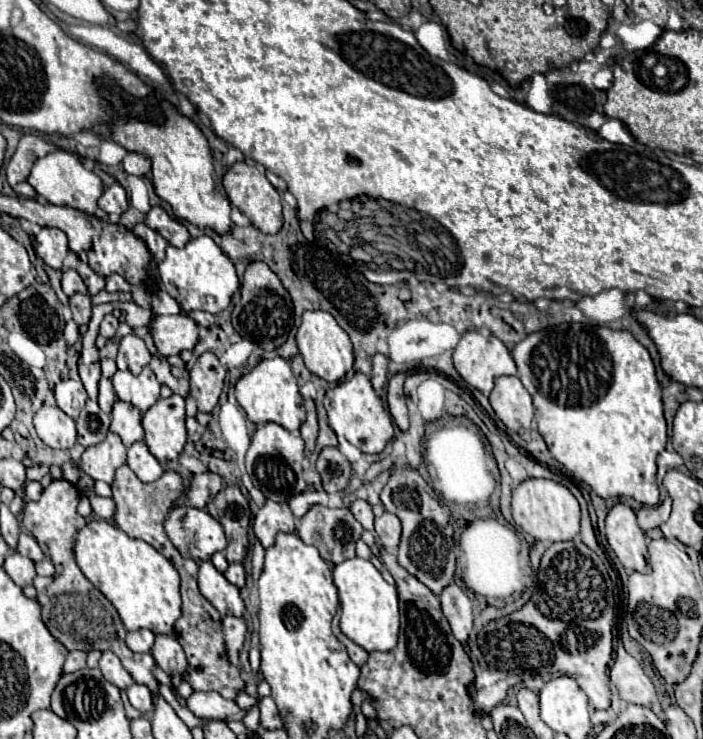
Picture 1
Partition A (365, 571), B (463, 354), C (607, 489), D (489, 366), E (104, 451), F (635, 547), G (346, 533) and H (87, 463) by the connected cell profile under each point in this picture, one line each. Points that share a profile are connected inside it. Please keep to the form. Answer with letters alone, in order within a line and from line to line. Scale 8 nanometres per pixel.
A
B D
C
E H
F
G

